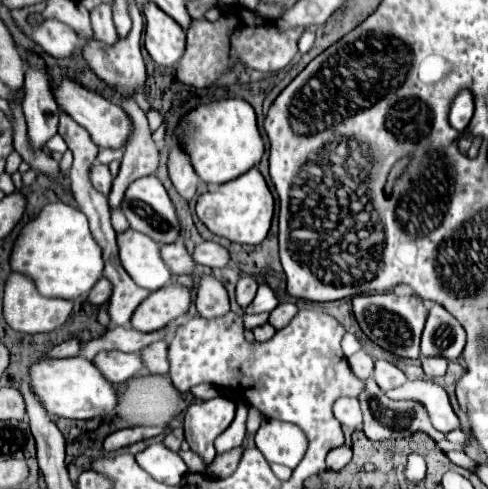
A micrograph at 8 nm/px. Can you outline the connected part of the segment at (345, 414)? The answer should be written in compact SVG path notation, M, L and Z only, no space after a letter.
M338 398L334 402L334 416L340 420L342 426L348 428L360 428L362 424L362 412L356 398Z

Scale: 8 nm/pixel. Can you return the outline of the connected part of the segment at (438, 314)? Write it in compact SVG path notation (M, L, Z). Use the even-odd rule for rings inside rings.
M434 304L428 312L422 332L422 354L456 360L466 344L466 332L460 322L440 304Z

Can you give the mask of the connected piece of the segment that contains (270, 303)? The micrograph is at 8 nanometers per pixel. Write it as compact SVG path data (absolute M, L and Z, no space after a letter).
M260 284L256 298L250 302L250 306L246 308L248 314L260 314L260 312L272 312L278 306L278 300L272 292L272 288L268 284Z

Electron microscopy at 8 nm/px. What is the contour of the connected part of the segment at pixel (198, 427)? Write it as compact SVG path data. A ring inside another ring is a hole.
M224 396L206 402L196 402L186 410L184 418L186 442L190 444L190 450L202 458L206 466L216 456L214 438L230 426L230 422L234 420L234 412L236 404Z

